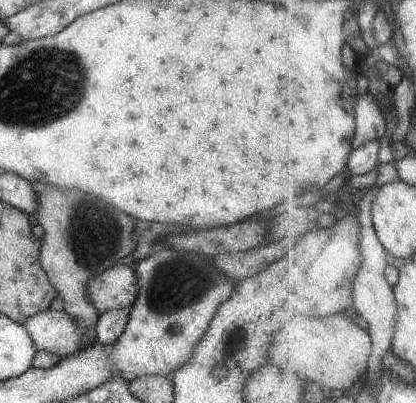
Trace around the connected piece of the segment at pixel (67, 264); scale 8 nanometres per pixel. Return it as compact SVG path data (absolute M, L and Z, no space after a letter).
M41 182L28 183L32 185L38 203L33 216L44 231L38 253L41 269L55 288L56 295L63 300L65 313L82 332L89 333L89 329L93 329L96 324L99 313L86 296L87 280L131 253L131 249L135 247L135 241L131 241L135 219L127 217L98 197L91 197L87 193L79 197L77 188L58 188Z

